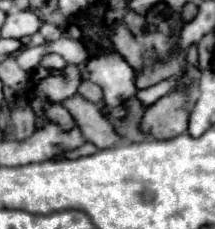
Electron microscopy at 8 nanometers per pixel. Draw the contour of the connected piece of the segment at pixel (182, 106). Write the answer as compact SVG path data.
M178 88L172 90L168 96L146 108L140 122L140 130L154 138L176 138L178 134L184 134L190 116L188 104L190 92Z

